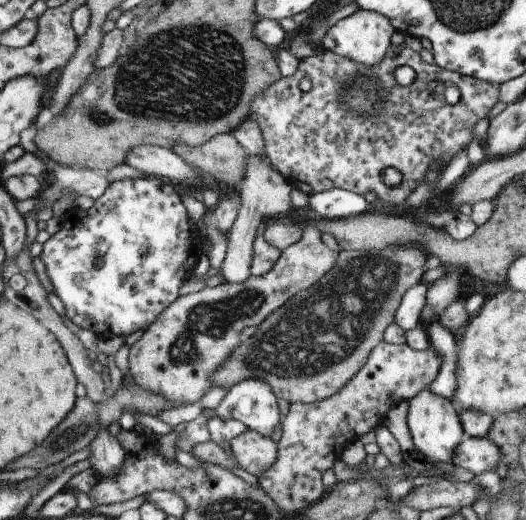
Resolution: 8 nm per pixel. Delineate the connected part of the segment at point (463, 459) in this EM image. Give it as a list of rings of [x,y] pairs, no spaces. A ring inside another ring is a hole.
[[[466,435],[458,442],[452,452],[450,464],[460,466],[471,471],[474,475],[481,474],[485,470],[496,472],[500,463],[500,452],[487,437],[472,437]]]

